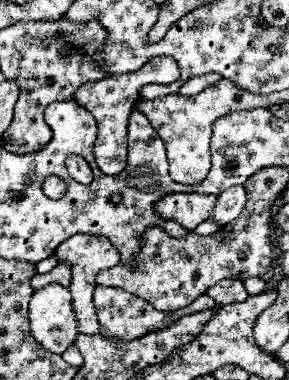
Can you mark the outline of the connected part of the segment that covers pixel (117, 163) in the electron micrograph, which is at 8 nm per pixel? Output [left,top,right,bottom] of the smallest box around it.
[74,56,180,174]

